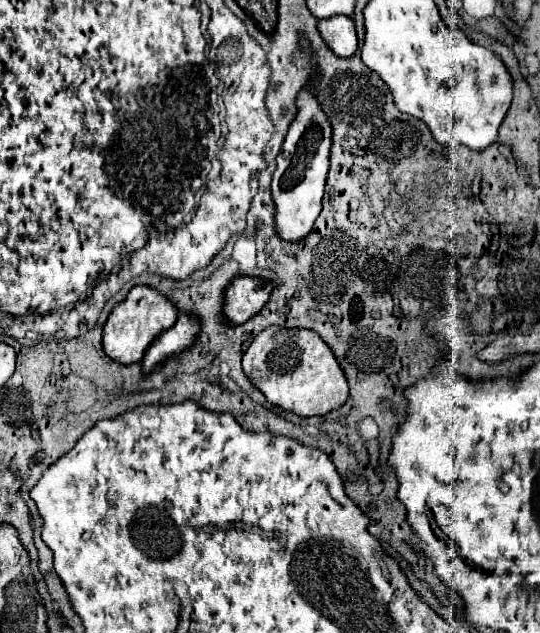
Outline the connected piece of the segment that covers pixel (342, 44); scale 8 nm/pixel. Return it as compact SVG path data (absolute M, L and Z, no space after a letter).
M333 16L333 20L319 20L319 32L327 46L341 58L351 58L357 50L357 34L353 20L347 16Z

